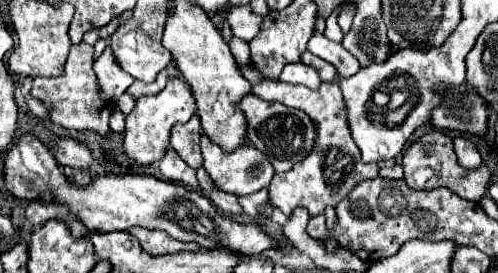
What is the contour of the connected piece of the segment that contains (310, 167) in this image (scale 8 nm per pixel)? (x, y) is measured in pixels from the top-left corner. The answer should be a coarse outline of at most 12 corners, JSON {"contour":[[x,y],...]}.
{"contour":[[340,76],[310,90],[264,78],[252,92],[306,112],[314,150],[274,174],[270,204],[286,216],[336,206],[366,166],[352,140]]}

